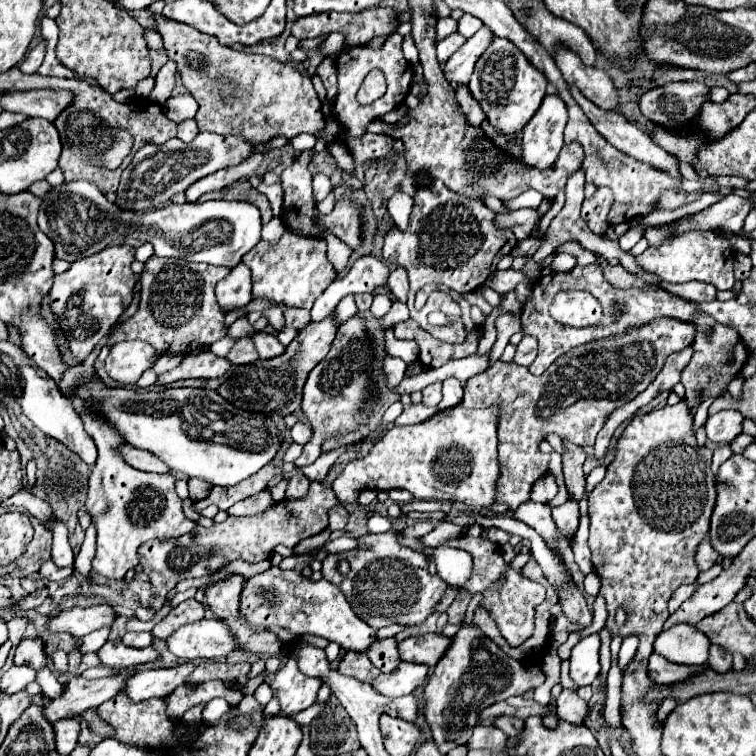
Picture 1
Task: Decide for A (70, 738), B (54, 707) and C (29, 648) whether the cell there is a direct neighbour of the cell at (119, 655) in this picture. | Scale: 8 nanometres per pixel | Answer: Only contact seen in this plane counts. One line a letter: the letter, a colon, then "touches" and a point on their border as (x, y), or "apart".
A: apart
B: touches (125, 669)
C: apart

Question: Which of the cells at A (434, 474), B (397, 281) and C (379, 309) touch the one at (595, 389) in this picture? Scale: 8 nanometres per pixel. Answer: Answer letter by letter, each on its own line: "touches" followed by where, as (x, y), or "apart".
A: touches (497, 439)
B: apart
C: apart

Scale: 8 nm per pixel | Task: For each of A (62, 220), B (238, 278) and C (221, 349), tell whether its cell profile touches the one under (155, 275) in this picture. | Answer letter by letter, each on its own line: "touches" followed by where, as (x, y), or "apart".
A: touches (192, 261)
B: touches (215, 292)
C: touches (218, 339)

